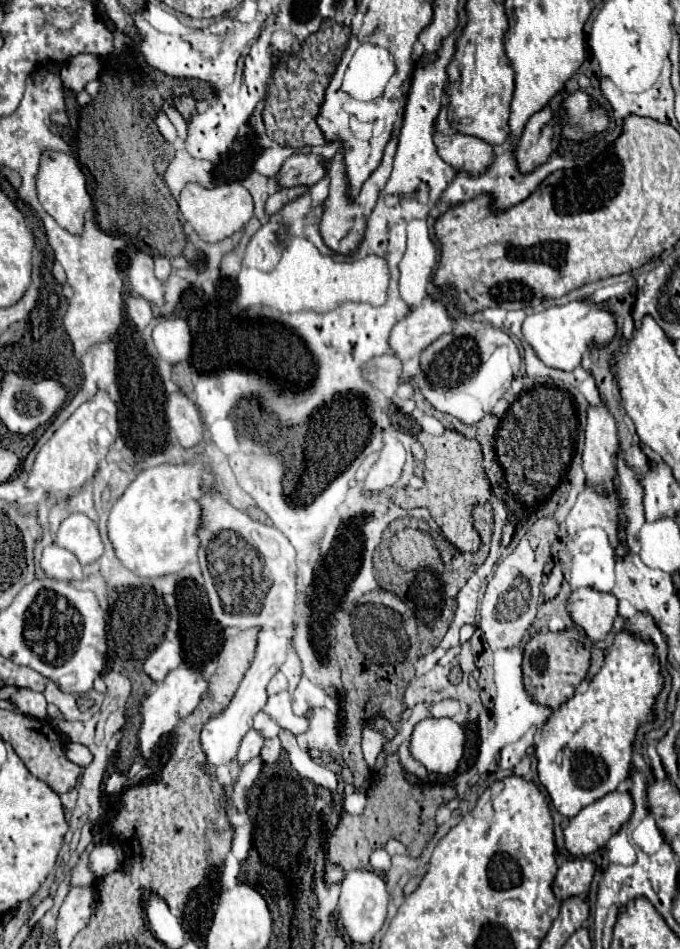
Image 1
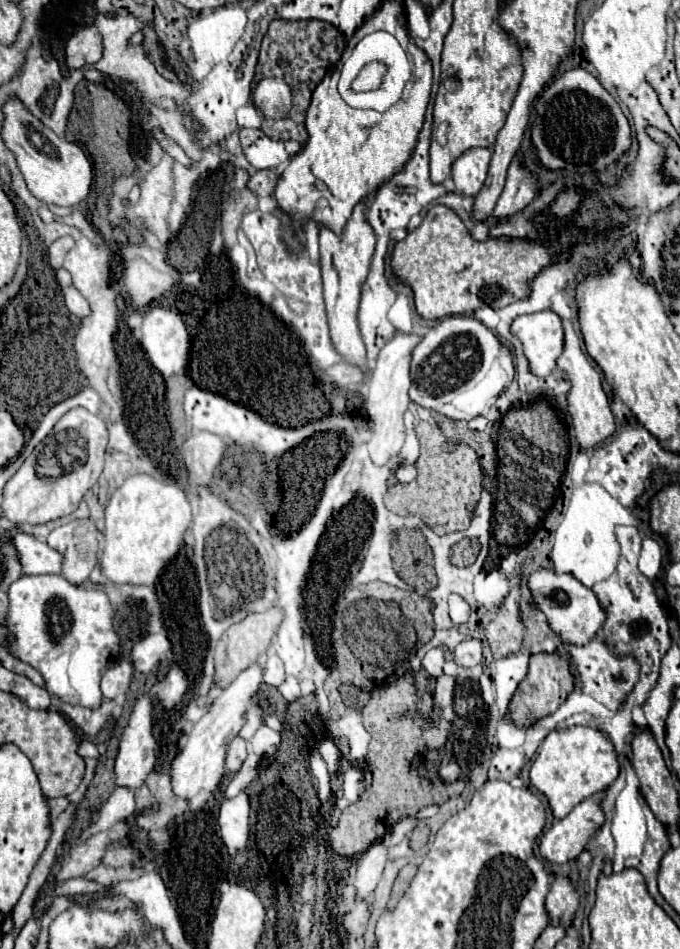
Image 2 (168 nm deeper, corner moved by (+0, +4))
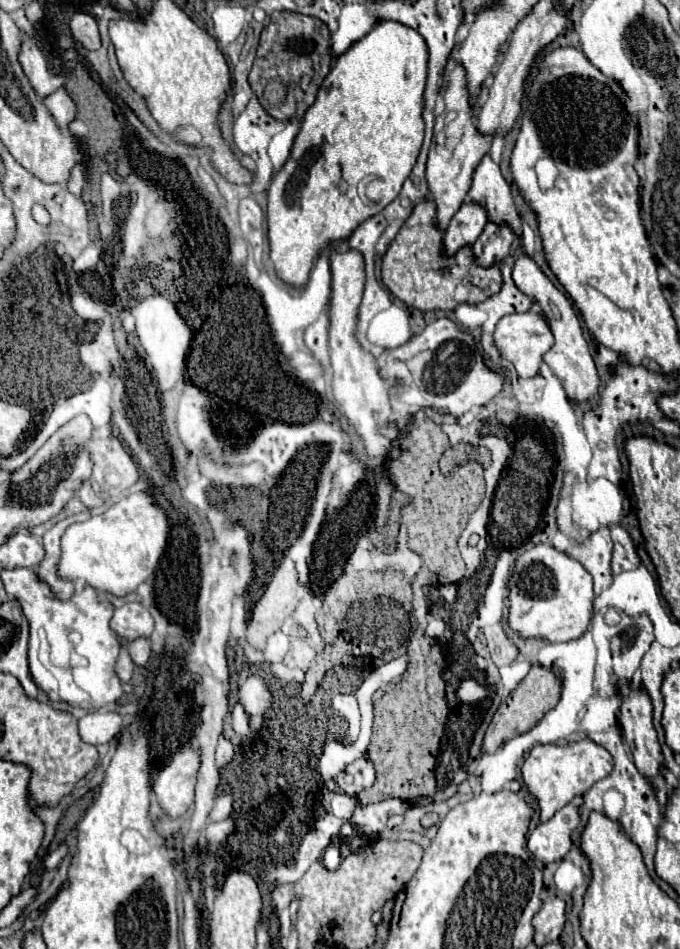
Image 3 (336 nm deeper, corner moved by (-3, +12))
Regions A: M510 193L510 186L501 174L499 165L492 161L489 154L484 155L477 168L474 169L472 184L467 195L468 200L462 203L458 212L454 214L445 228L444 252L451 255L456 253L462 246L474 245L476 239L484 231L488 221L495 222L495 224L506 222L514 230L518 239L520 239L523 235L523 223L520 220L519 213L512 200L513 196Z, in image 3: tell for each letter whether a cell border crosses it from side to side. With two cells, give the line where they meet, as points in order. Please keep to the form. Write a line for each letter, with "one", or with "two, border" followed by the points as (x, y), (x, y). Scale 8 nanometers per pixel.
A: two, border (468, 200), (470, 199), (482, 204), (487, 210), (487, 218), (489, 220)

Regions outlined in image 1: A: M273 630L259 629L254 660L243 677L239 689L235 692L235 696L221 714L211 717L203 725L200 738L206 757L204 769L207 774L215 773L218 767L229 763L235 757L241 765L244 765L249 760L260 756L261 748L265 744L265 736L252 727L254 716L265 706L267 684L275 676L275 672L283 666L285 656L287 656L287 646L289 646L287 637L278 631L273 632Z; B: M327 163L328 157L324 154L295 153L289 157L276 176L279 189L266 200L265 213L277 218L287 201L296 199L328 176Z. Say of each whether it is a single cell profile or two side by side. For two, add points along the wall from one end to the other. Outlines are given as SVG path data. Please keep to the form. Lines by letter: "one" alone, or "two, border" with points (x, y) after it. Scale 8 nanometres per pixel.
A: two, border (251, 726), (242, 736), (236, 756)
B: two, border (279, 188), (301, 185), (305, 185), (308, 188)

